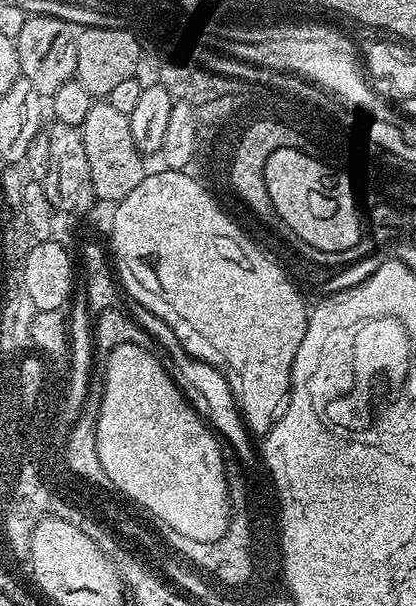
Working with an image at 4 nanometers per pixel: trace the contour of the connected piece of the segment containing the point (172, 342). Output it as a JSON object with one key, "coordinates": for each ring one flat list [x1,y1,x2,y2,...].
{"coordinates":[[130,302,127,307,128,312,136,320,137,324,144,329,153,339,156,340,158,346,164,351,167,351,171,361,174,376,177,380,177,386,180,388,182,395,192,405,193,410,201,416,203,420,216,432,231,443,235,449,236,458,240,461,244,472,251,473,259,467,259,455,252,439,248,427,241,418,239,405,234,397,233,387,223,377,221,371,215,369,210,363,201,362,193,356,187,355,186,350,183,349,182,342,179,337,176,337,175,331,161,317,157,317,155,313,151,313,145,306,139,306,135,302]]}

